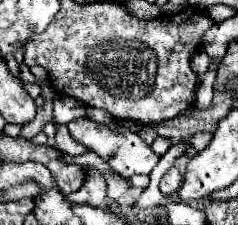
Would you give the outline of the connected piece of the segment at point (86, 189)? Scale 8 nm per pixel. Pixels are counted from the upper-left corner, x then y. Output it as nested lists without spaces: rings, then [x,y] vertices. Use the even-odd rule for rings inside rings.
[[[84,166],[84,186],[66,196],[70,202],[84,202],[84,204],[92,204],[92,206],[102,206],[108,208],[108,200],[106,200],[106,180],[104,176],[94,168],[94,166]]]

